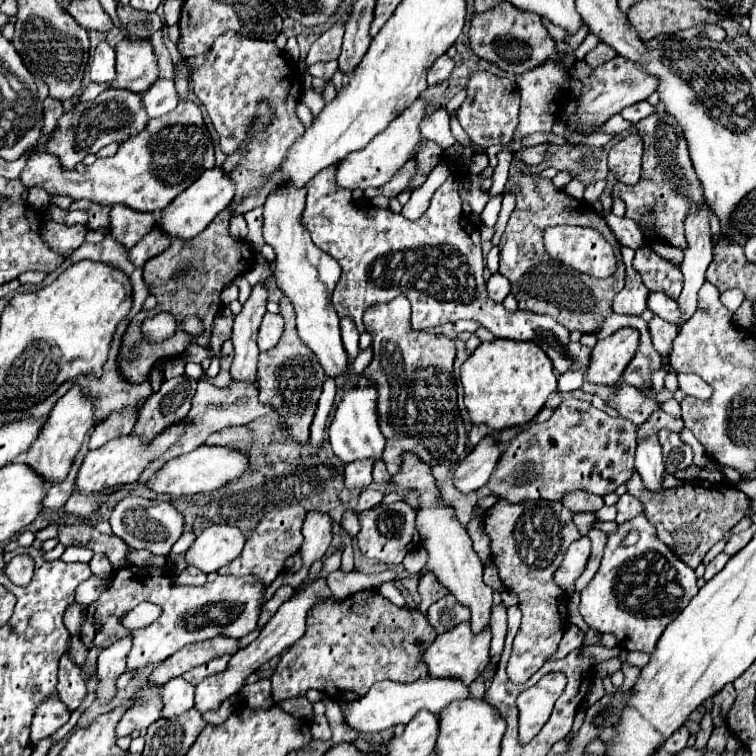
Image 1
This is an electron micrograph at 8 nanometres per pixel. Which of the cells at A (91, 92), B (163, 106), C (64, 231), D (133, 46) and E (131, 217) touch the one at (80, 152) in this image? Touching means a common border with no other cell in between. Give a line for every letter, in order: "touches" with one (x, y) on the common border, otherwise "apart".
A: touches (96, 97)
B: touches (143, 107)
C: apart
D: touches (127, 89)
E: apart

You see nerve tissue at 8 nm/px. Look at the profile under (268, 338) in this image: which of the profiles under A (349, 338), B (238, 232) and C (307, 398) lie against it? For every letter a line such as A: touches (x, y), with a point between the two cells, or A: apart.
A: apart
B: apart
C: touches (281, 334)

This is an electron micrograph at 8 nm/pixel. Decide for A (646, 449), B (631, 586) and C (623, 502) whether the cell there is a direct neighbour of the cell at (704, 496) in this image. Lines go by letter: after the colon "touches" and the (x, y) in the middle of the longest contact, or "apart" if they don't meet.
A: touches (644, 485)
B: touches (665, 544)
C: touches (640, 505)

